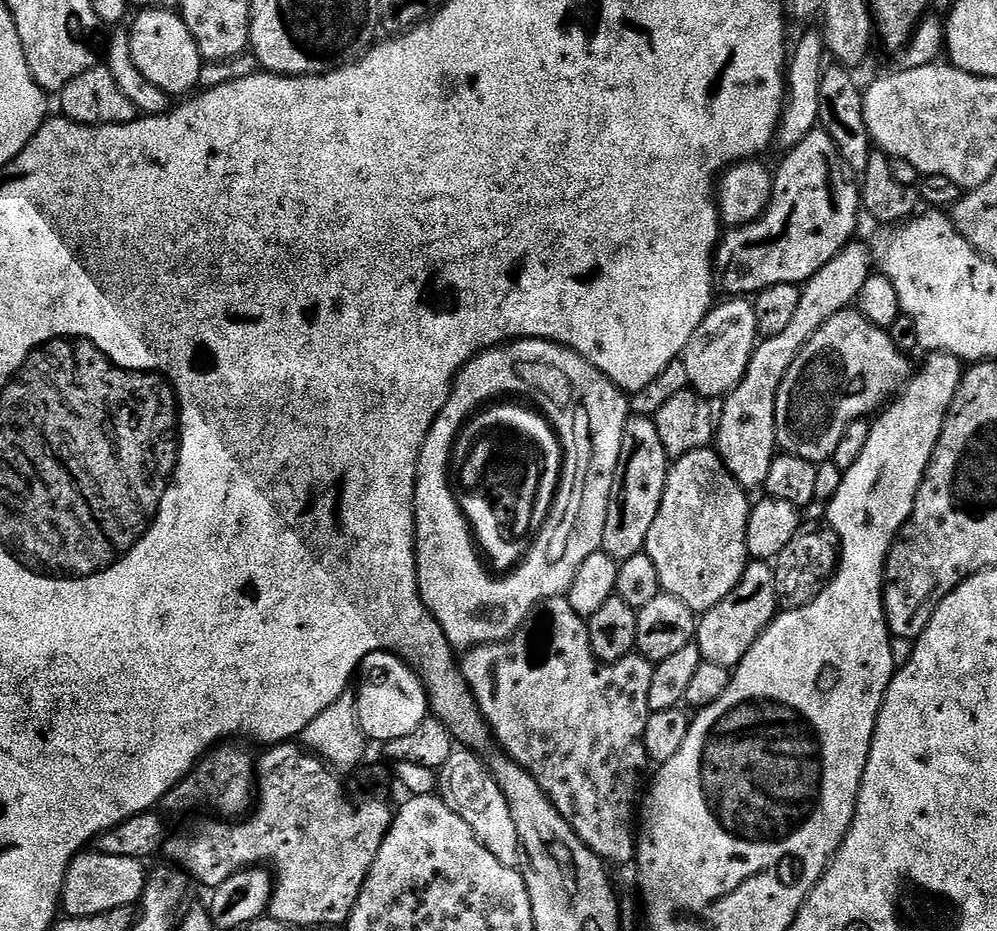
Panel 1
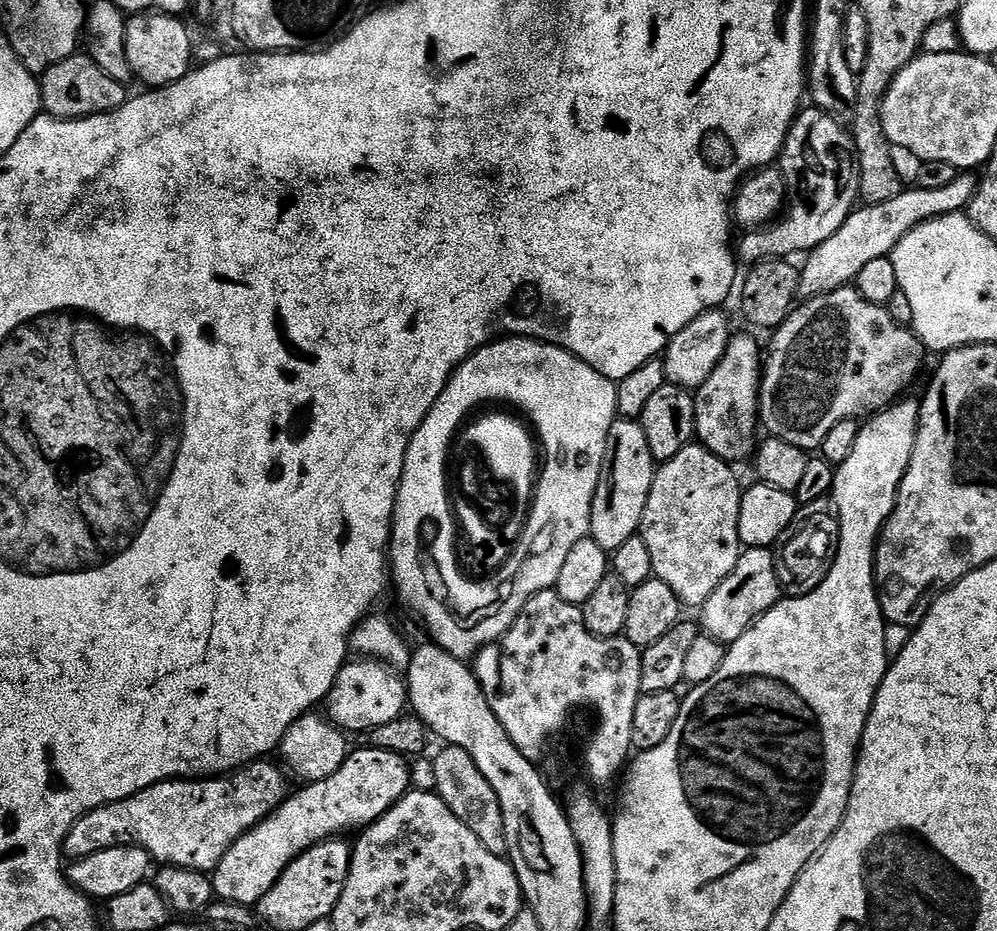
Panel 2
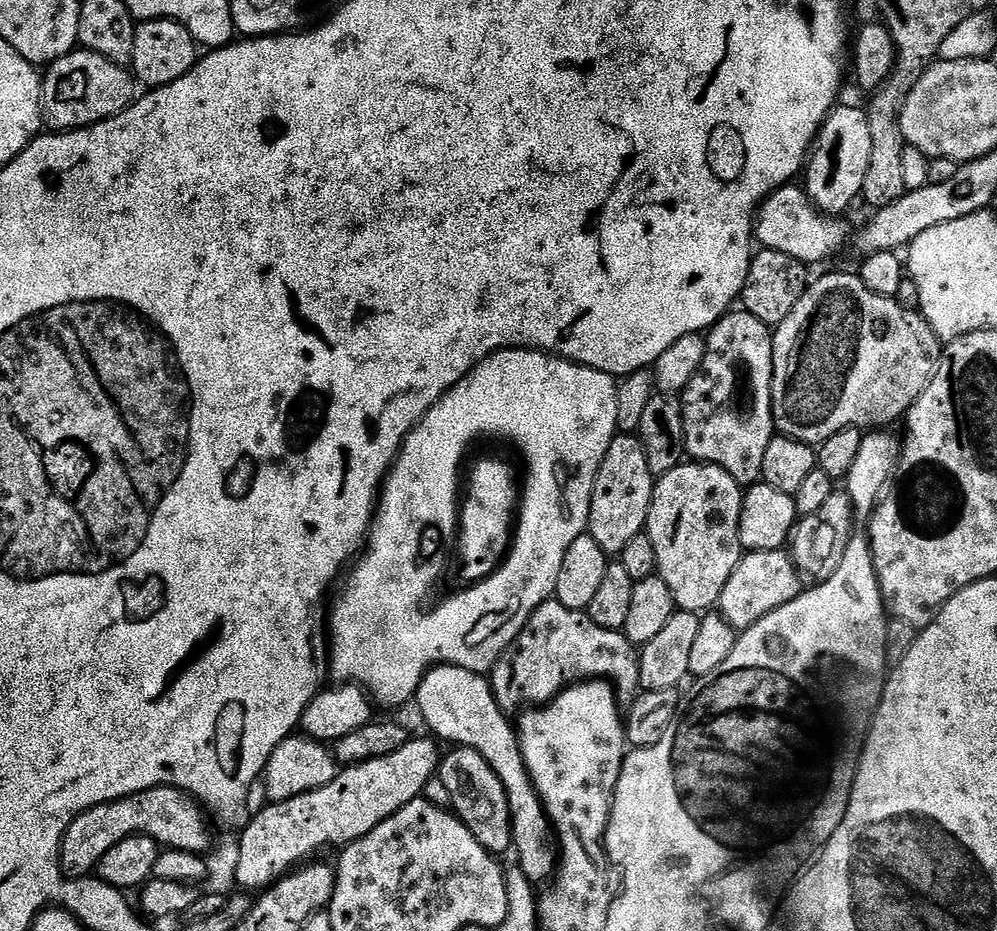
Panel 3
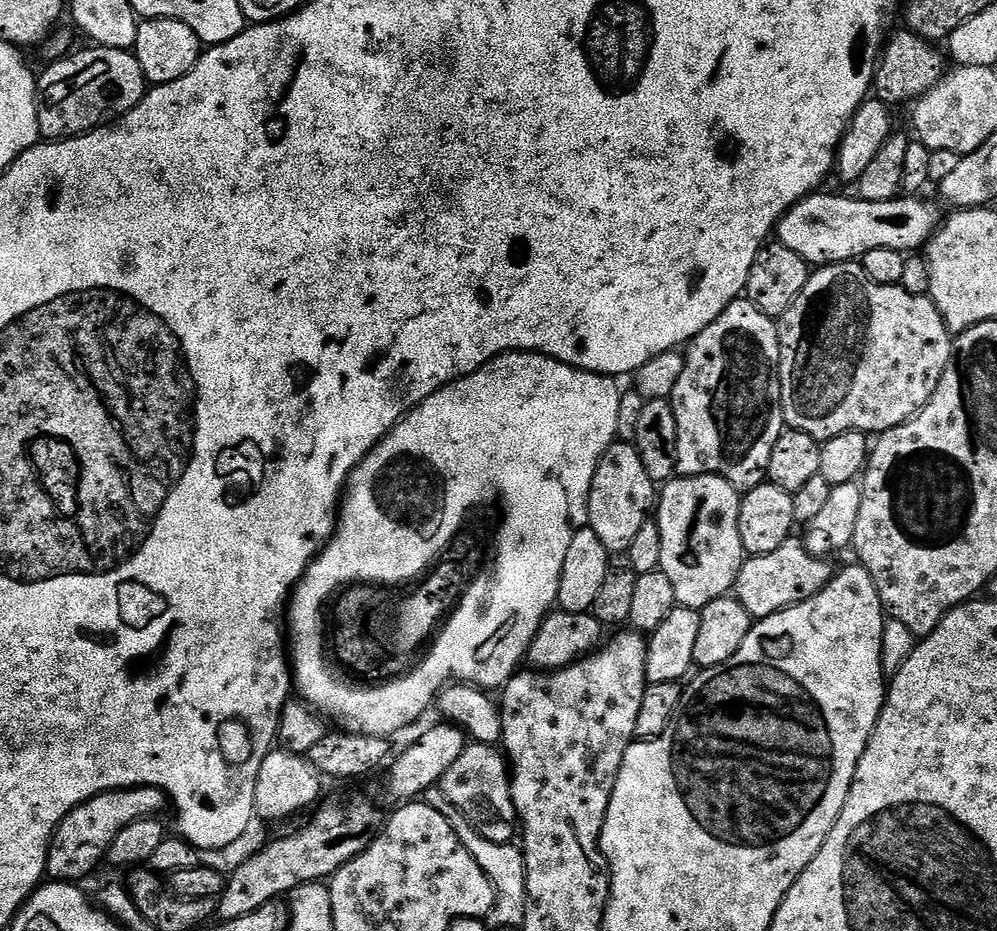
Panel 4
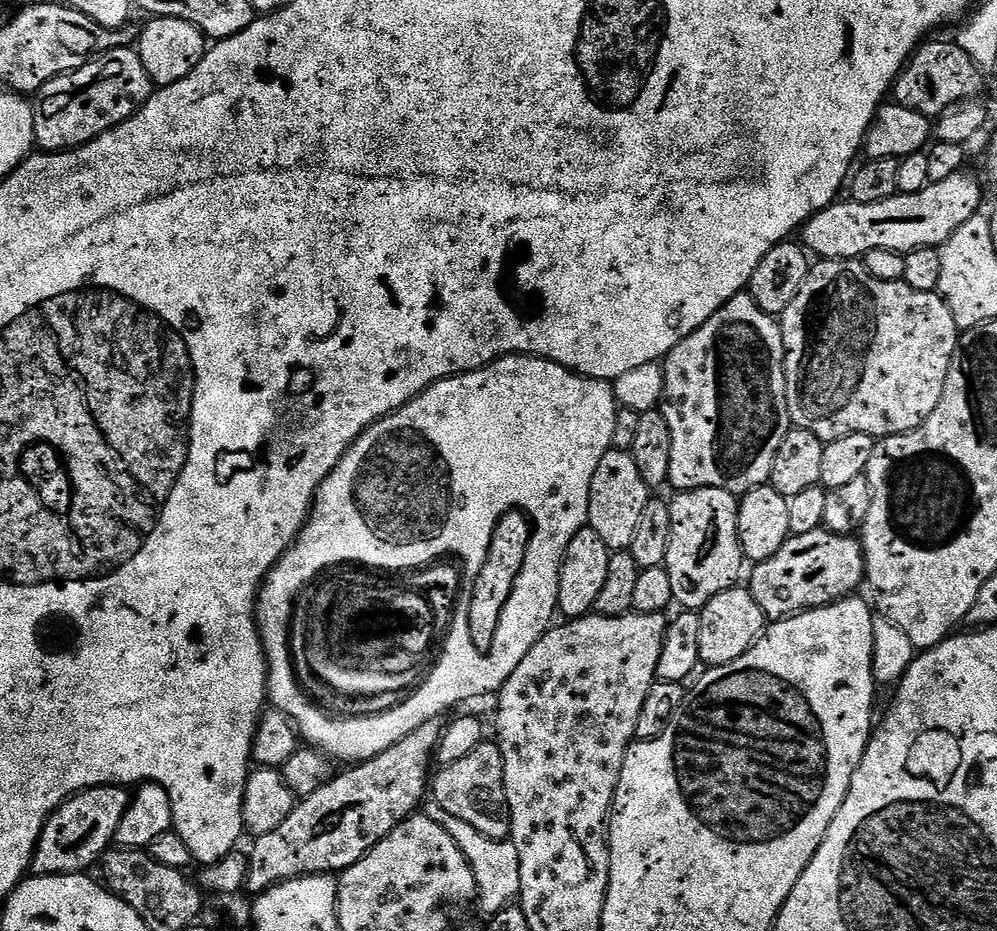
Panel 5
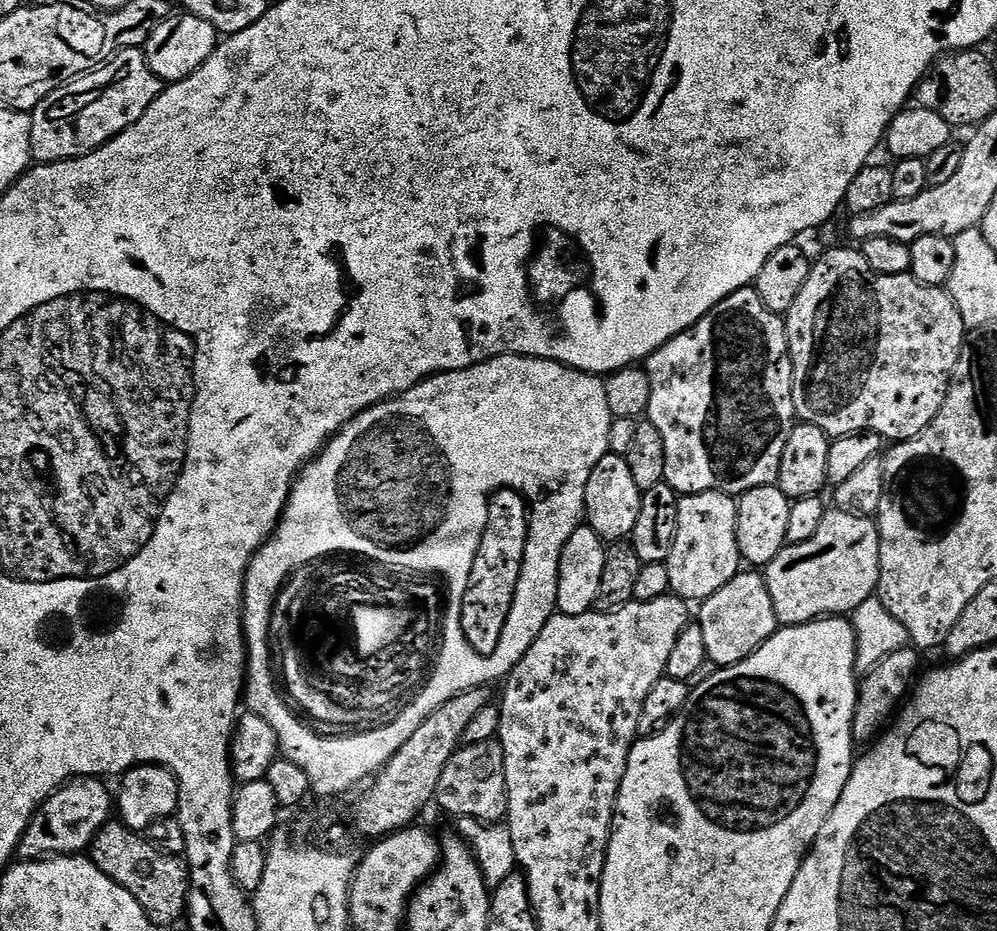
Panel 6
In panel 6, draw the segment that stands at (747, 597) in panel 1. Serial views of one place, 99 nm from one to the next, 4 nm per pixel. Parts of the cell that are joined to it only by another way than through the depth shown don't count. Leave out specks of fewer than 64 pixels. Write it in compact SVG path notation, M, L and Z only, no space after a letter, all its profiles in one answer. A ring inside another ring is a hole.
M839 510L825 511L814 538L806 538L806 542L797 544L785 544L778 558L774 558L763 569L762 575L770 590L770 602L774 602L777 625L791 626L808 624L811 620L847 617L858 610L862 602L876 595L880 577L880 531L876 529L876 521Z

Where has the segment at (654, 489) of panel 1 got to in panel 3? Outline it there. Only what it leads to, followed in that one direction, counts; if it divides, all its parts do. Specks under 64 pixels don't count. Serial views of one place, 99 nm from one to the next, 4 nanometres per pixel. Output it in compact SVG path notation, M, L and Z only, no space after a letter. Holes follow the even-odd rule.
M617 434L606 450L606 458L600 469L592 491L592 505L588 515L588 532L609 554L618 554L630 542L630 538L641 535L648 523L648 511L652 501L654 477L646 462L644 447L636 434Z

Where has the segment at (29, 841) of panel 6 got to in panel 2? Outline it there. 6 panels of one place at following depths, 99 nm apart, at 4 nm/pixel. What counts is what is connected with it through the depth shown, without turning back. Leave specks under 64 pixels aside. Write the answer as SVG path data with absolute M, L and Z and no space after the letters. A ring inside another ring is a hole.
M253 762L227 778L164 780L161 784L150 786L125 800L103 804L98 810L83 816L72 827L70 834L64 839L64 856L75 862L111 848L145 848L153 861L160 866L215 866L219 864L222 855L220 836L224 842L237 840L243 832L249 832L264 817L272 815L289 795L281 765L268 763L272 762Z

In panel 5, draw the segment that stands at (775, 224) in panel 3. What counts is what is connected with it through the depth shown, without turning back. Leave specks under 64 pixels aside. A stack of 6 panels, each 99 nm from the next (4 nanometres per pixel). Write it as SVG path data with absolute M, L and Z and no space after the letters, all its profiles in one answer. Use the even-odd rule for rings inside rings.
M968 173L950 174L942 182L929 182L921 192L897 194L882 202L854 204L837 202L815 212L802 229L802 243L809 253L826 260L863 258L870 250L912 252L916 248L939 249L980 208L980 184Z

